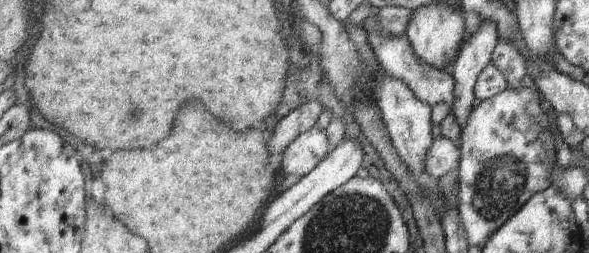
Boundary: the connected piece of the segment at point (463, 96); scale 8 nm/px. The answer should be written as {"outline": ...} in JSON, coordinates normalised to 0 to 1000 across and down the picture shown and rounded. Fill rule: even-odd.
{"outline":[[[817,71],[813,115],[806,115],[806,130],[793,162],[784,154],[776,225],[762,265],[762,289],[772,320],[772,344],[769,344],[772,391],[769,391],[764,447],[776,470],[783,506],[789,494],[793,455],[801,431],[803,344],[810,296],[827,249],[832,249],[832,221],[844,162],[840,91]]]}

